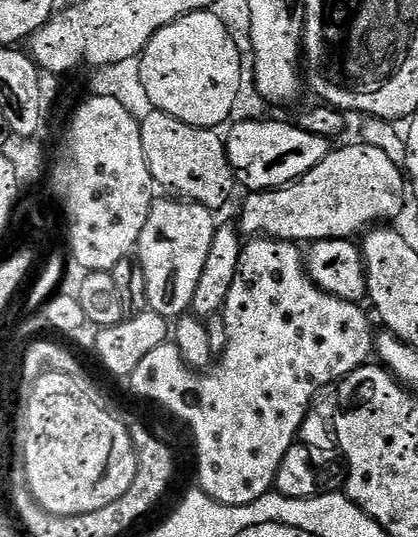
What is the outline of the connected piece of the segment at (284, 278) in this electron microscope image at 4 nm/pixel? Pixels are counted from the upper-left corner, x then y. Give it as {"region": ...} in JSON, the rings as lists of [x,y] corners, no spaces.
{"region":[[[253,237],[241,248],[235,282],[231,293],[227,293],[223,314],[229,344],[216,362],[204,373],[188,367],[177,346],[170,341],[159,345],[159,349],[151,349],[135,365],[127,383],[133,386],[135,394],[154,399],[193,430],[200,490],[228,507],[251,505],[274,490],[279,465],[283,465],[287,449],[298,442],[300,435],[297,434],[305,423],[305,414],[310,414],[314,399],[374,358],[375,330],[365,316],[365,309],[320,291],[311,281],[298,244],[288,239]]]}

